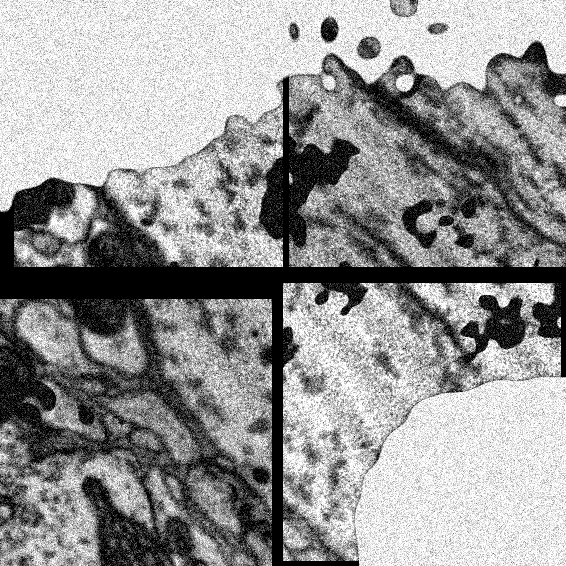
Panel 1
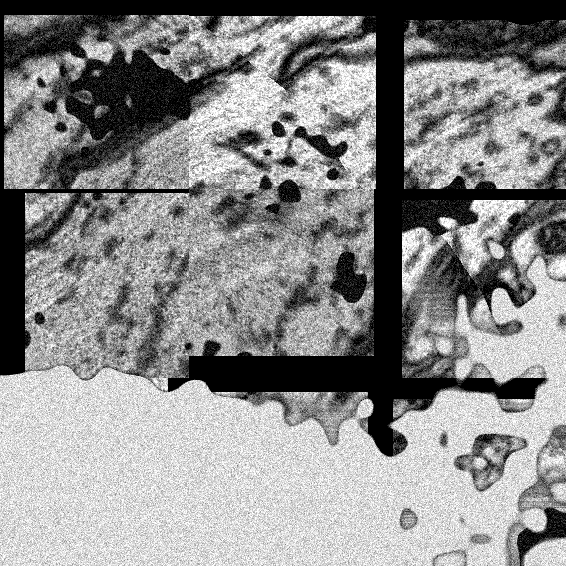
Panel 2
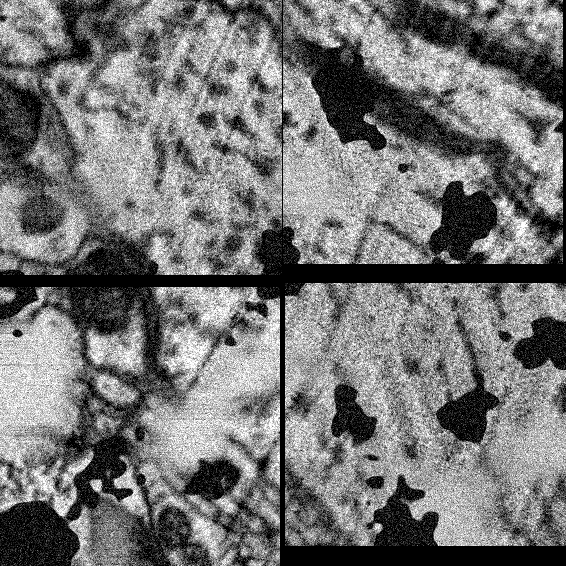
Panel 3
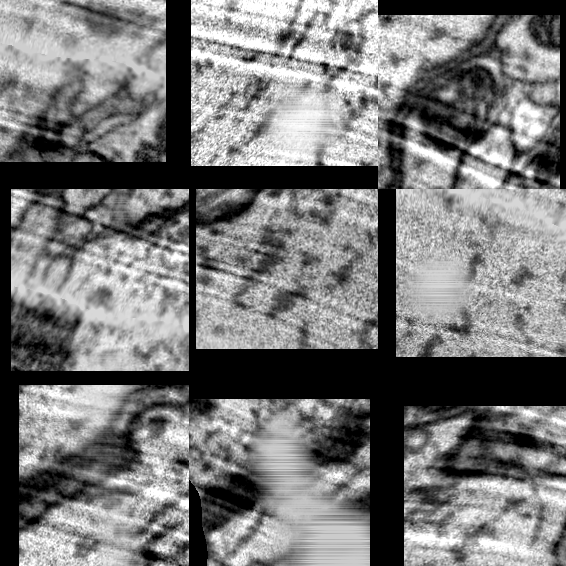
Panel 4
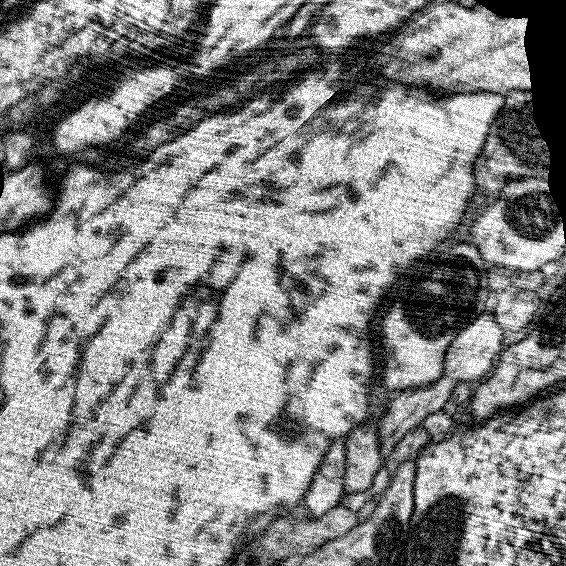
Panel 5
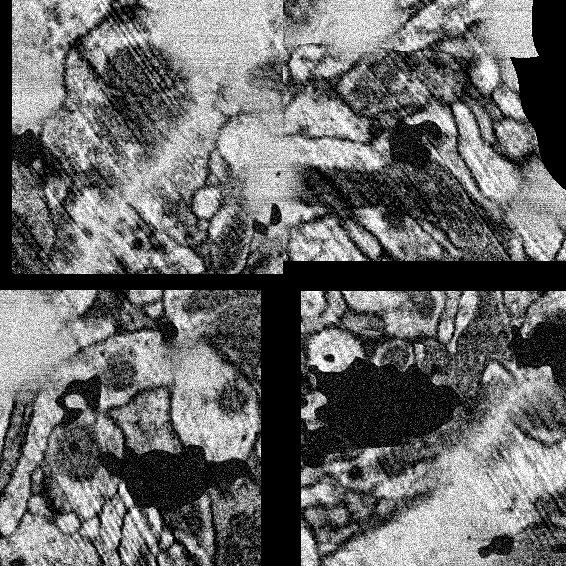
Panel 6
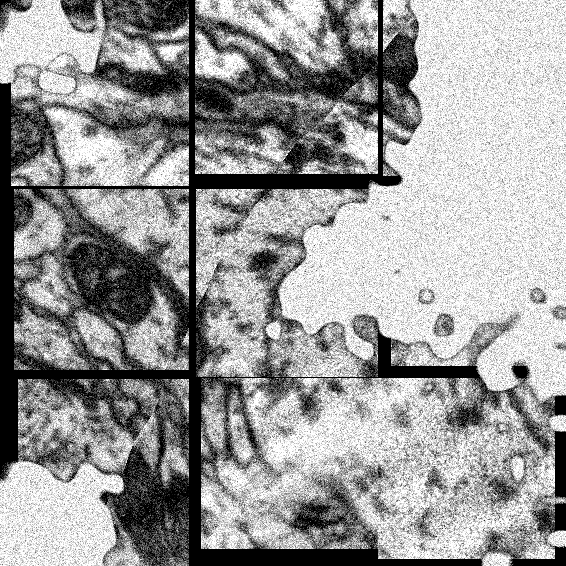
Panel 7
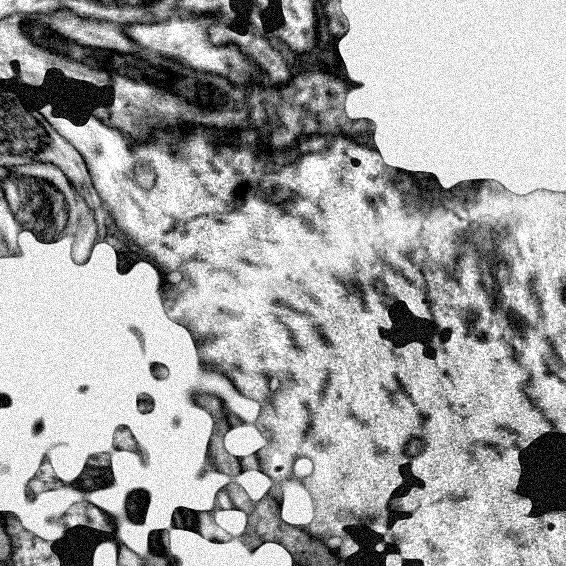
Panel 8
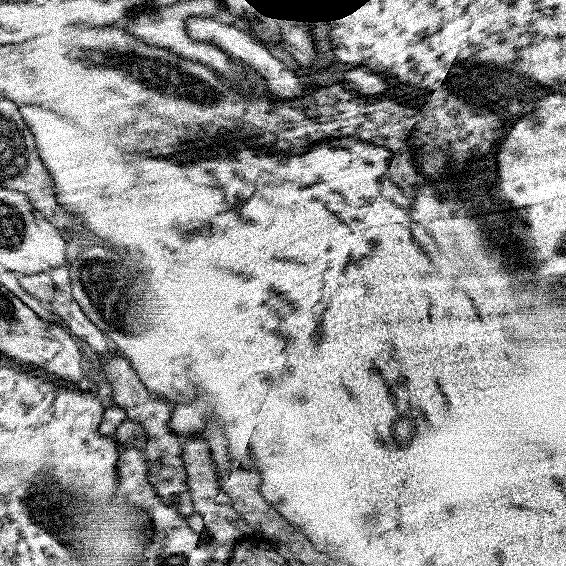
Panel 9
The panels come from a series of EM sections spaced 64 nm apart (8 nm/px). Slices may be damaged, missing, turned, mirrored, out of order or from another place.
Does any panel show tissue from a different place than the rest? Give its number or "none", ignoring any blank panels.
6

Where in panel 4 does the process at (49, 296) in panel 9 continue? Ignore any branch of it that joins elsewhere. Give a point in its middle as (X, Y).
(545, 94)

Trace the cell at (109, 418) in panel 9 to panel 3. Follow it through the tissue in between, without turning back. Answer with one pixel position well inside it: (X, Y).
(108, 426)

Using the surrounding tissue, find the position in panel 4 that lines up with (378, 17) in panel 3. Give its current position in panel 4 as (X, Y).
(361, 441)

